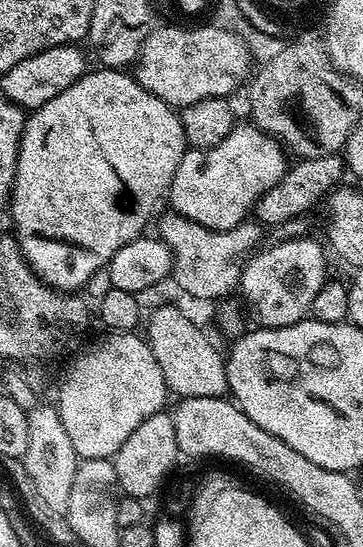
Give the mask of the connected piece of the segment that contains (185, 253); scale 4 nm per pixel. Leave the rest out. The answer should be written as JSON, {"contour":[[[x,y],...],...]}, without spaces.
{"contour":[[[171,210],[168,213],[168,216],[158,217],[160,220],[157,236],[165,242],[165,246],[171,252],[170,279],[175,280],[181,291],[188,292],[199,300],[218,302],[230,297],[234,293],[231,291],[234,288],[236,291],[241,284],[240,261],[250,257],[264,243],[264,225],[248,218],[241,221],[233,230],[214,232],[185,218],[177,211]]]}

